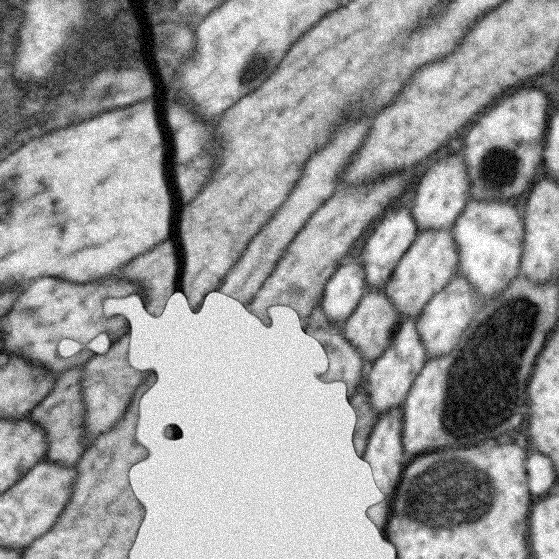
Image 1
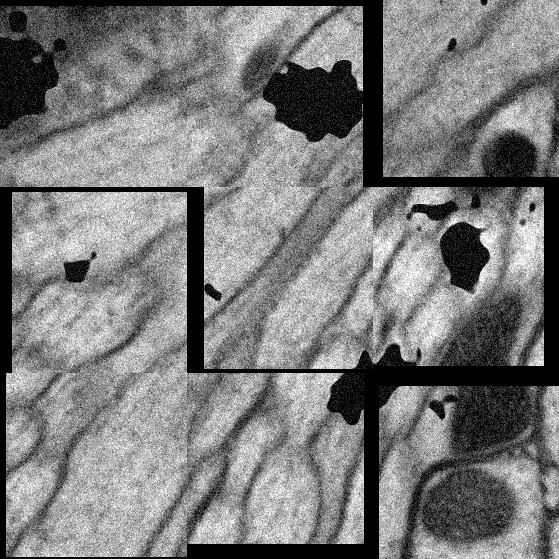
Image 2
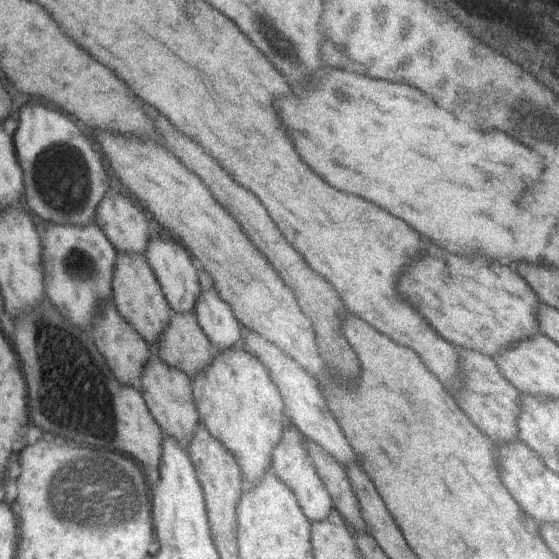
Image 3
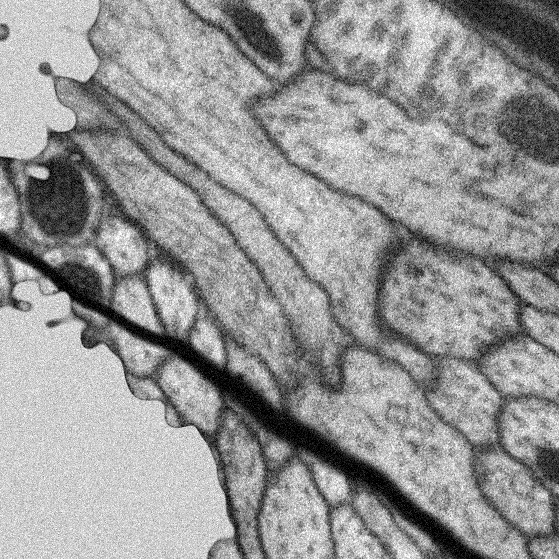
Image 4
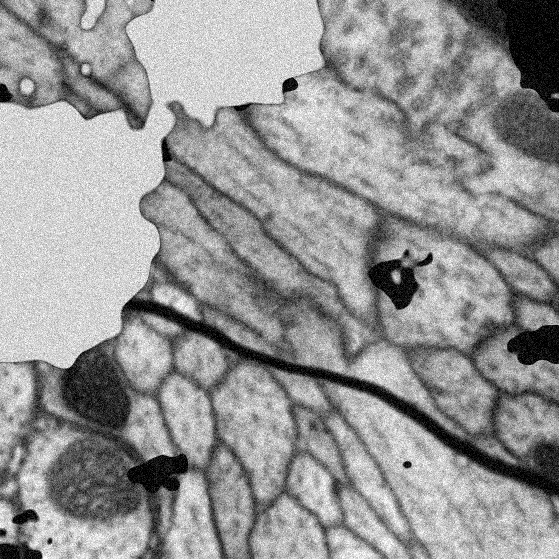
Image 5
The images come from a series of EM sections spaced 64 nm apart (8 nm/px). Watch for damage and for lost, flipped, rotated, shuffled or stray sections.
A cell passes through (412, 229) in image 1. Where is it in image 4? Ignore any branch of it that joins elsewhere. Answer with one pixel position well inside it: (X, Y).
(176, 304)

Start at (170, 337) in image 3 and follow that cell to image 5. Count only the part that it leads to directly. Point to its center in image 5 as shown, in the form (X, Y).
(198, 355)

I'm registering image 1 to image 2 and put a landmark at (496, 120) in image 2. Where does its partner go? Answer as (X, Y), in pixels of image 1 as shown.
(480, 131)

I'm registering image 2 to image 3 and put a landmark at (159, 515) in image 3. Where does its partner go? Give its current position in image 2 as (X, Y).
(405, 528)

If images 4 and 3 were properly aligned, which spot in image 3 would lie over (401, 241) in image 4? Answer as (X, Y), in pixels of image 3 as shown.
(407, 232)

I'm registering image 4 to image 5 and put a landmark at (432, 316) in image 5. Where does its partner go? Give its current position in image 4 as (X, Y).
(427, 319)

